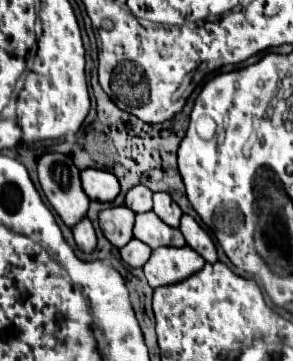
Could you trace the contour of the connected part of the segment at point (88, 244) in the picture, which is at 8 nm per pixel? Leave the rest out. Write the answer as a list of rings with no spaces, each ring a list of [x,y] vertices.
[[[84,218],[76,228],[72,228],[74,232],[74,240],[76,240],[76,246],[86,252],[86,254],[92,254],[98,246],[98,240],[96,240],[96,232],[92,228],[92,222],[88,218]]]

